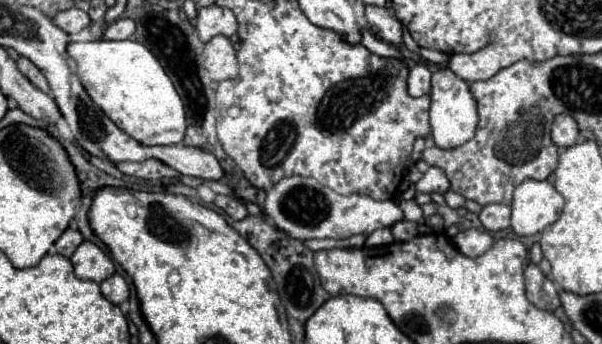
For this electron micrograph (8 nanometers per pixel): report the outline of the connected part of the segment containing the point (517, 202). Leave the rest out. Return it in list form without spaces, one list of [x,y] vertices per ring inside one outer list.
[[[524,179],[512,201],[512,229],[516,235],[540,233],[546,225],[554,223],[564,207],[564,197],[550,181]]]

